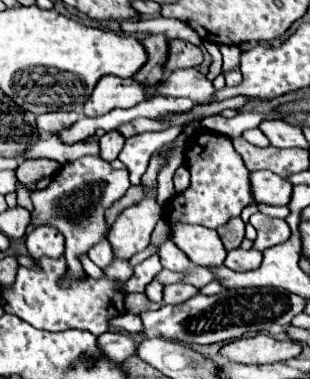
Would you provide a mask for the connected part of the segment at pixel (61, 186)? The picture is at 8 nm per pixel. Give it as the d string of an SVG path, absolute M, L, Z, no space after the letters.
M83 156L71 164L61 166L61 170L51 178L49 186L43 190L31 190L31 224L33 226L53 226L65 236L65 262L67 262L67 280L79 282L85 276L81 266L81 256L85 256L97 242L109 238L109 228L105 224L105 210L119 200L127 188L129 172L125 168L115 170L109 162Z

